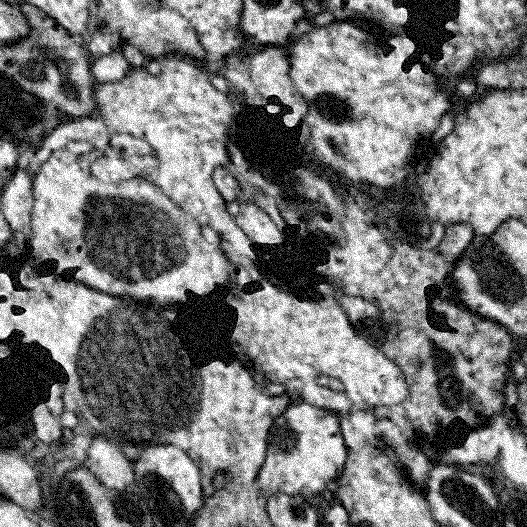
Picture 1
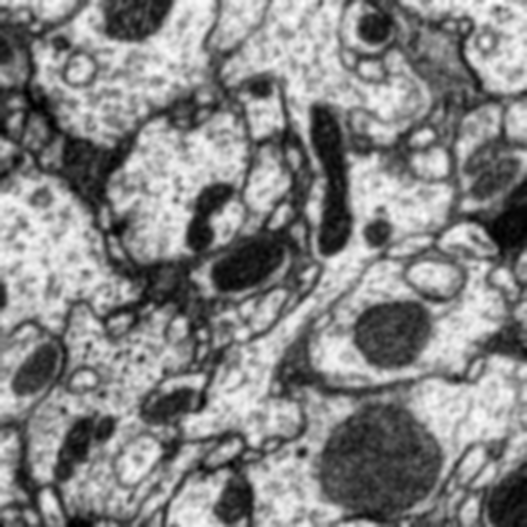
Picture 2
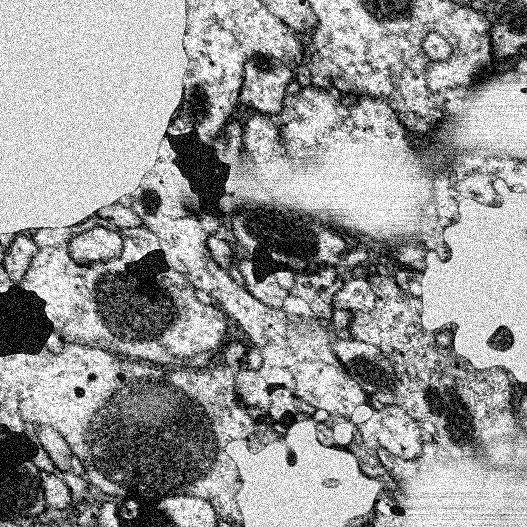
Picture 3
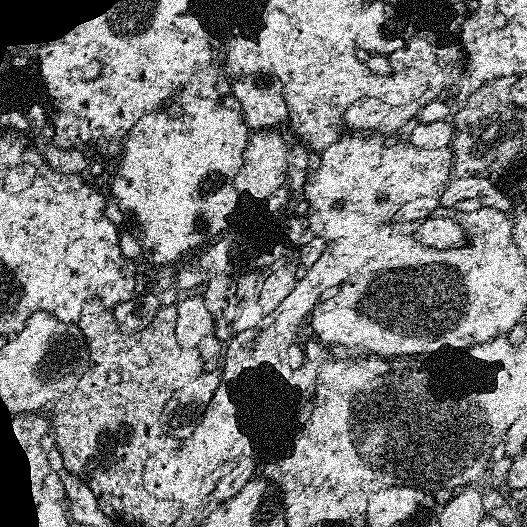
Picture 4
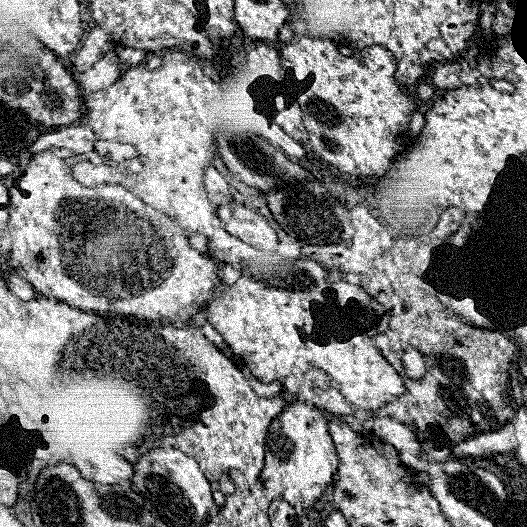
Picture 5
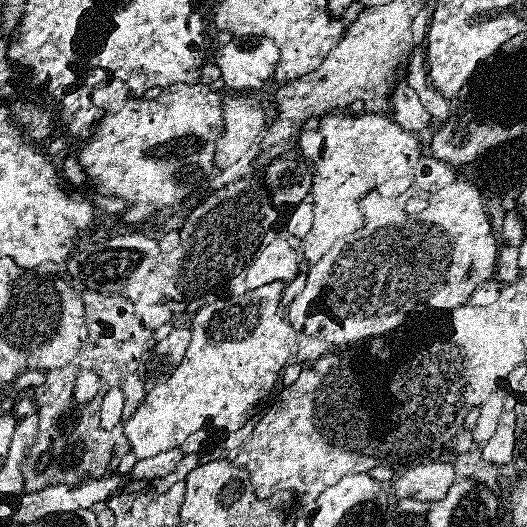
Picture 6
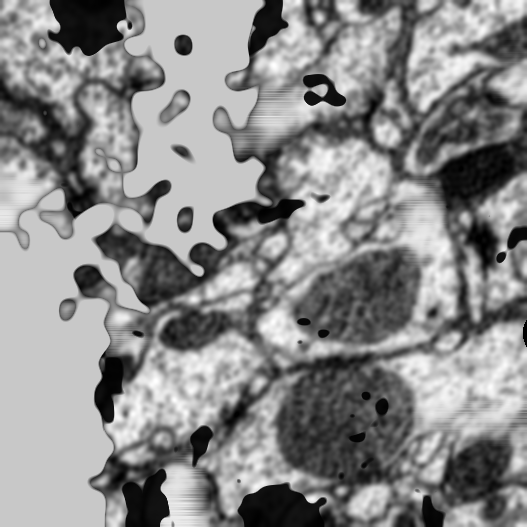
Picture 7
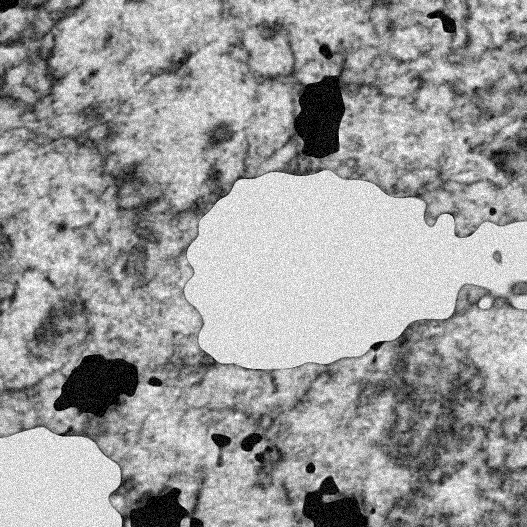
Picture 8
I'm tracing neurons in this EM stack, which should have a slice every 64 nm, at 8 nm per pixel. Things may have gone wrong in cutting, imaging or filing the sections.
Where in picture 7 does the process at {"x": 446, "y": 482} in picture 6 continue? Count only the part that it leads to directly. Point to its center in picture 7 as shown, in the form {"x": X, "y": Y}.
{"x": 372, "y": 501}

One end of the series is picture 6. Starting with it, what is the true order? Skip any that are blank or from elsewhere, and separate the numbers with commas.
6, 7, 5, 1, 8, 4, 3, 2

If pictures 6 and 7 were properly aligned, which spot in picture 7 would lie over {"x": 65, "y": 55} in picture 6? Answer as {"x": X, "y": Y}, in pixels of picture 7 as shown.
{"x": 42, "y": 58}

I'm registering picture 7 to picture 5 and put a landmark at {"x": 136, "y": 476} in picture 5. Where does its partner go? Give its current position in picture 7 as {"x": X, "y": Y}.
{"x": 340, "y": 512}

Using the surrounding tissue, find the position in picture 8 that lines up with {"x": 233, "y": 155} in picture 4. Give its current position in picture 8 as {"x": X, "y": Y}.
{"x": 243, "y": 103}

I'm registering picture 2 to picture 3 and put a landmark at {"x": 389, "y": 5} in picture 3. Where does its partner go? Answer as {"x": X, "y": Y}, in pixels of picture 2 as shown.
{"x": 133, "y": 26}

